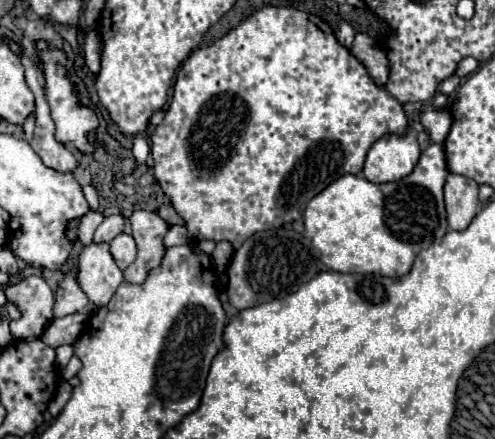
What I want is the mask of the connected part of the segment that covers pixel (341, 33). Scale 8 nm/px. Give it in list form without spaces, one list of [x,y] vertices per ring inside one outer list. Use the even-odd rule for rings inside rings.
[[[342,23],[340,27],[338,27],[338,31],[336,31],[336,39],[346,47],[346,49],[352,49],[352,45],[354,45],[354,29],[348,25],[348,23]]]

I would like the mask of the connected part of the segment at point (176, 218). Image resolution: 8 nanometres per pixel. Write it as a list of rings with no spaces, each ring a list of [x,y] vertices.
[[[162,205],[158,209],[158,215],[168,223],[168,225],[184,225],[184,219],[174,211],[172,205]]]

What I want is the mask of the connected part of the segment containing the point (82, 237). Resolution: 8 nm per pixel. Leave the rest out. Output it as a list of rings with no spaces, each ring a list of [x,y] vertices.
[[[88,211],[88,213],[82,217],[82,221],[80,221],[80,225],[78,225],[78,241],[80,241],[82,247],[86,247],[86,245],[92,243],[92,235],[94,235],[96,227],[98,227],[102,221],[104,221],[102,213],[94,213],[94,211]]]

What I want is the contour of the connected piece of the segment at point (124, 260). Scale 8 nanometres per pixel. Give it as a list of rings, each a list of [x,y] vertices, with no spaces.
[[[120,233],[110,243],[110,253],[120,269],[126,269],[136,259],[136,241],[128,233]]]

